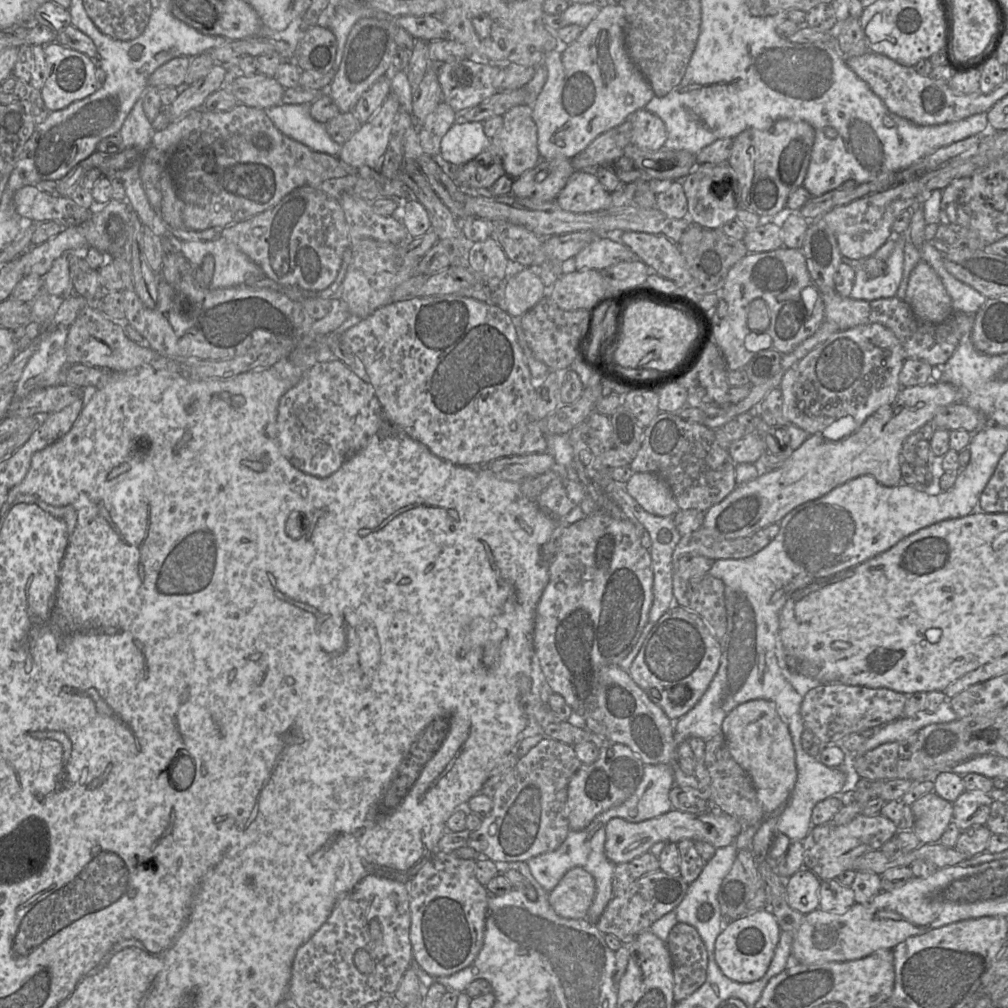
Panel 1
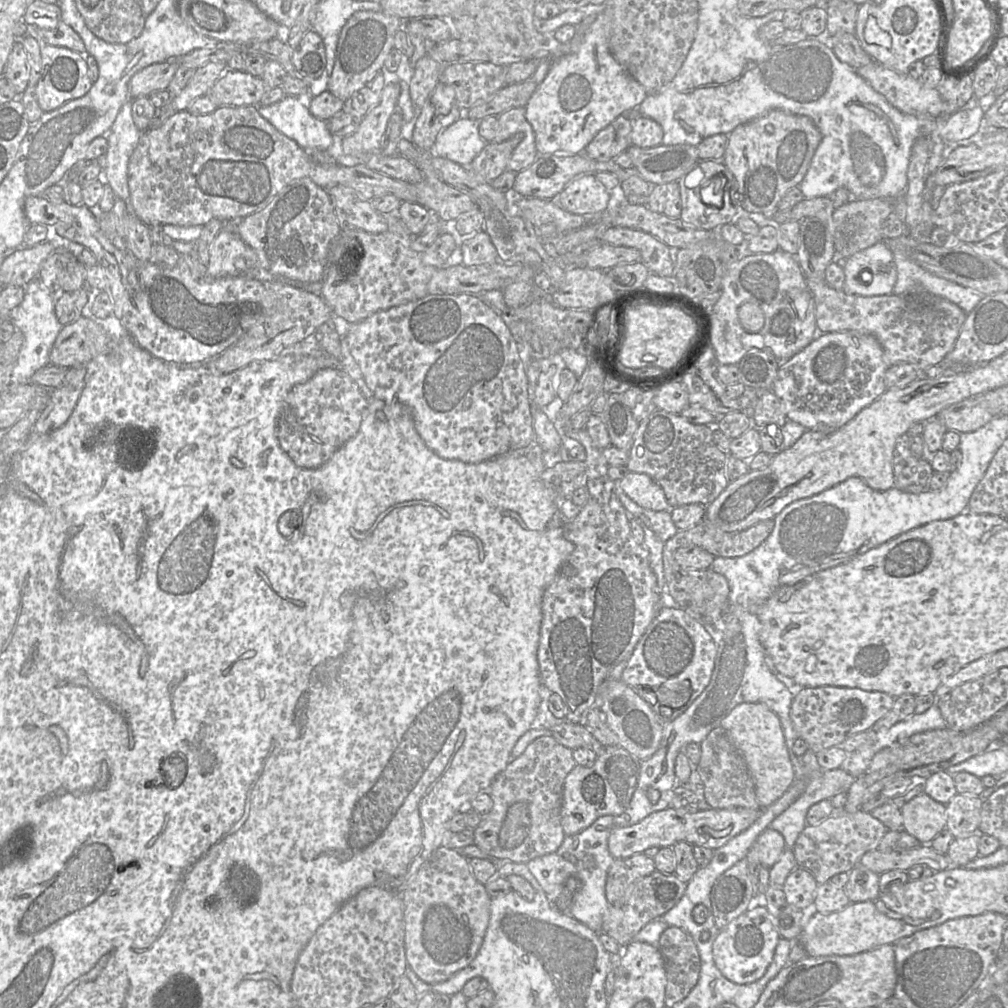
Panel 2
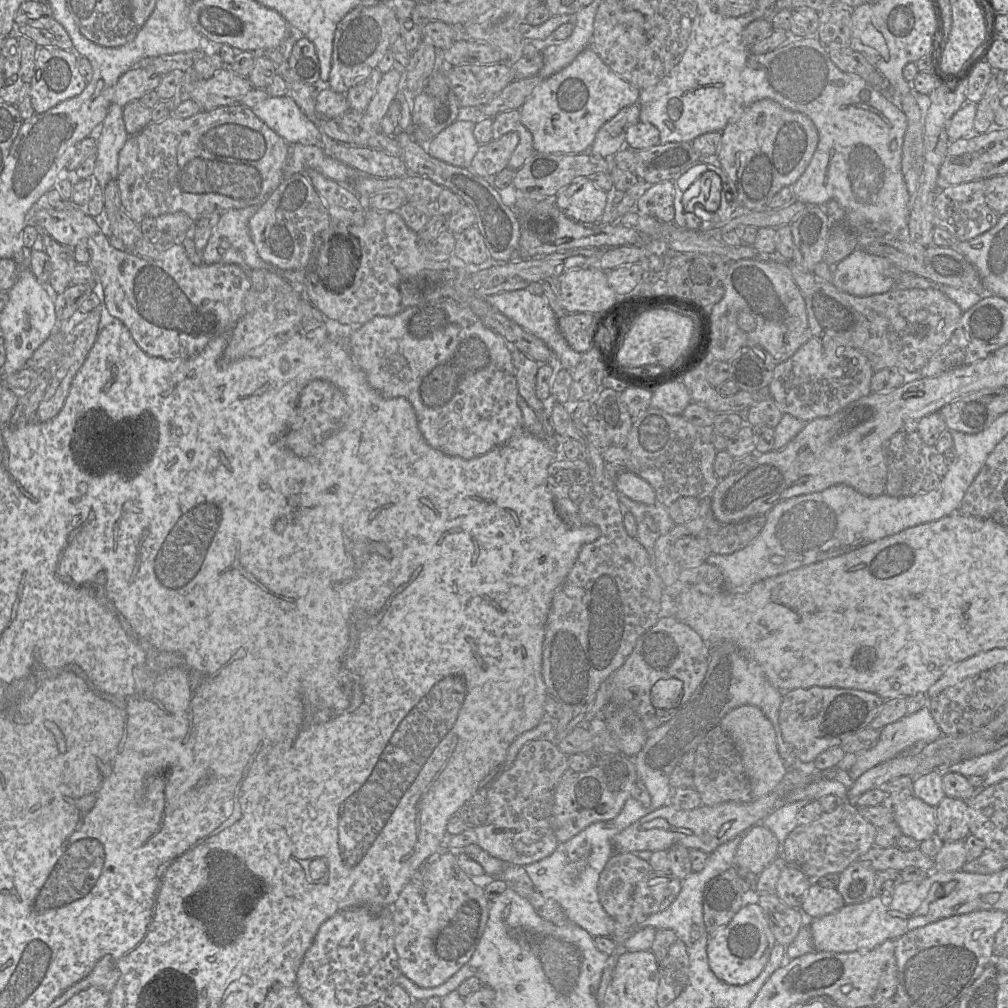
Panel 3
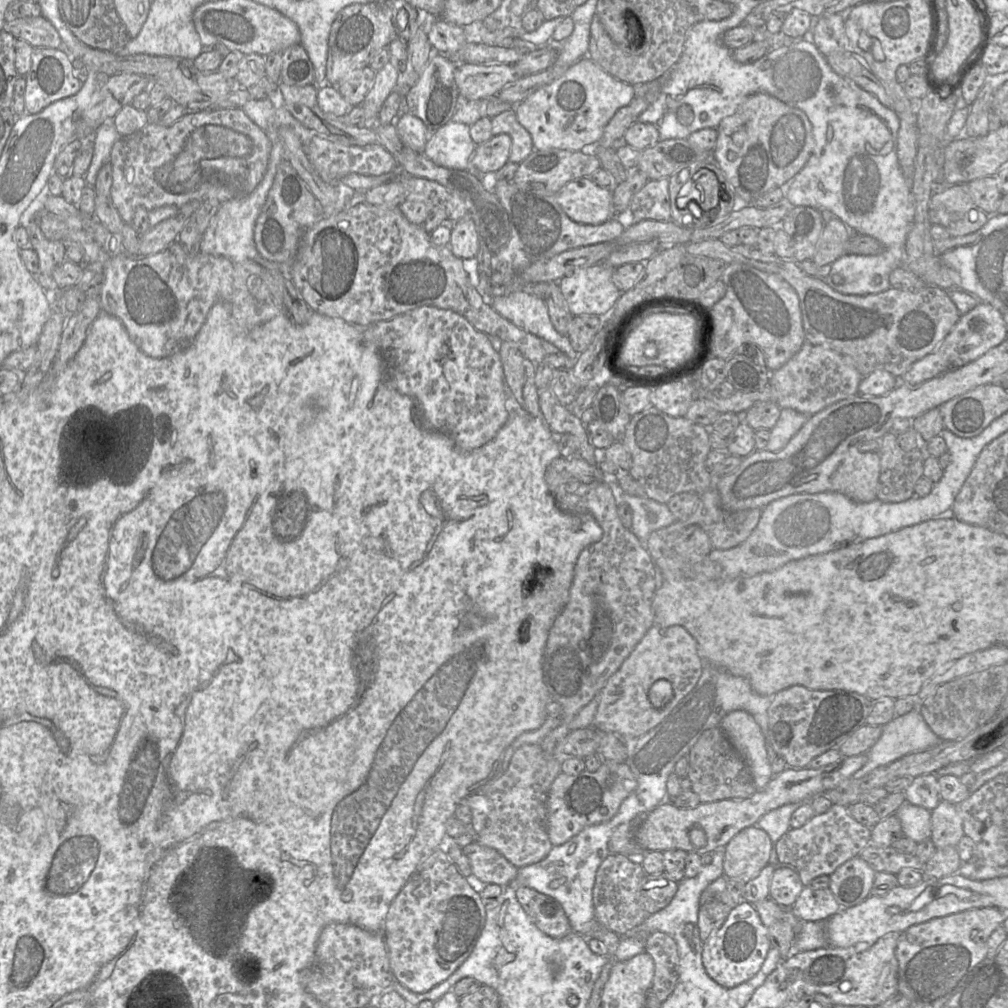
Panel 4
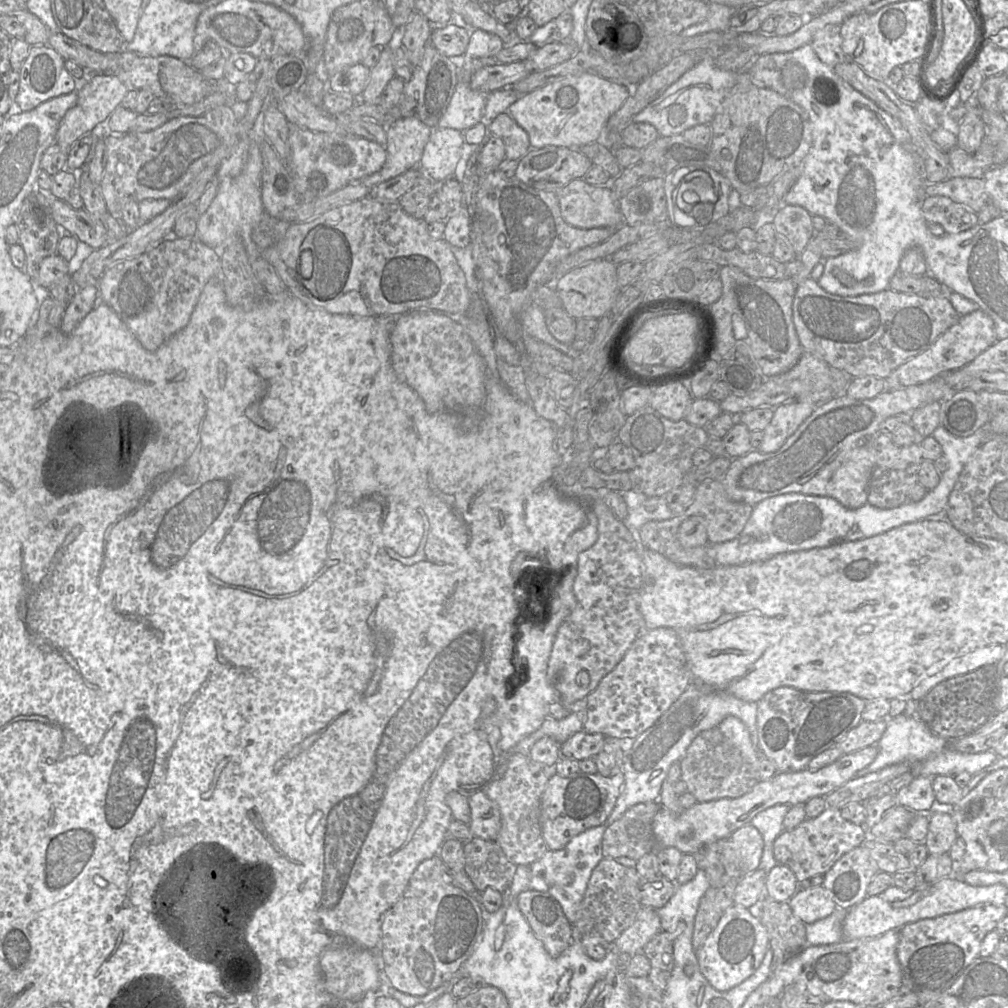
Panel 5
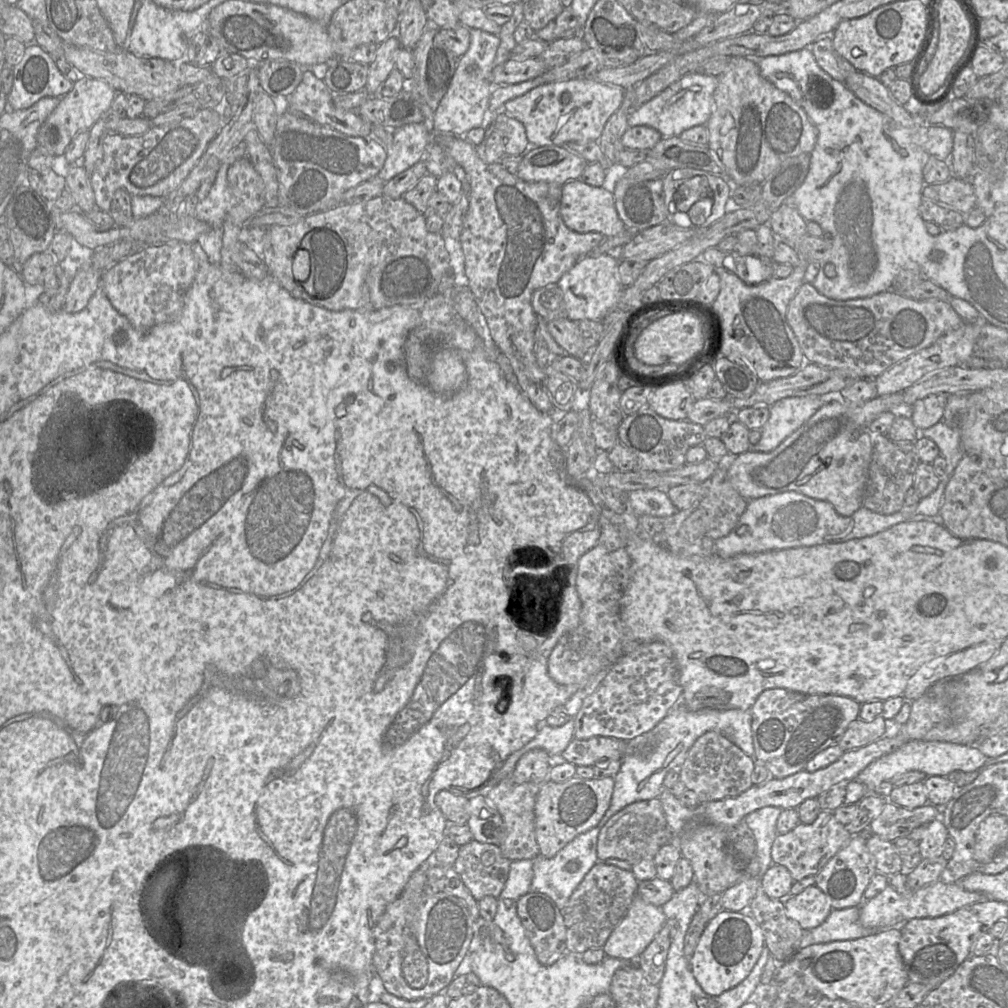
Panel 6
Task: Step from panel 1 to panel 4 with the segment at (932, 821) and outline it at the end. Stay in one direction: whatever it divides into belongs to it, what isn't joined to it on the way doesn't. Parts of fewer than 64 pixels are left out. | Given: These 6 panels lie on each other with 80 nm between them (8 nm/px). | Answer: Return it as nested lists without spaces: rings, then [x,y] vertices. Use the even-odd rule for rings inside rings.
[[[905,801],[895,814],[905,837],[917,844],[931,837],[931,811]]]

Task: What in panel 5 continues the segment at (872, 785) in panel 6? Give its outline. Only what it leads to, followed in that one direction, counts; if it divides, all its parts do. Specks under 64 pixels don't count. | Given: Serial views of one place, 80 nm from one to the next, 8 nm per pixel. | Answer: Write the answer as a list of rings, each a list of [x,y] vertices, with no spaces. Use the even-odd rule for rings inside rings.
[[[901,714],[894,718],[887,718],[886,730],[877,743],[877,757],[867,767],[859,770],[853,779],[900,762],[914,762],[911,773],[915,776],[954,776],[960,772],[968,772],[973,776],[998,759],[997,754],[992,750],[974,754],[961,753],[950,747],[950,741],[932,733],[927,725],[916,717]]]

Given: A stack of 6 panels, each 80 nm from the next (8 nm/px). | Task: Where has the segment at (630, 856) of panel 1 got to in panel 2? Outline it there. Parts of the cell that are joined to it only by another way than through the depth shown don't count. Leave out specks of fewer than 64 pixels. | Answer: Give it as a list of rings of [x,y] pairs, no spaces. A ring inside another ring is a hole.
[[[670,806],[648,815],[632,826],[614,828],[608,838],[608,849],[614,859],[625,859],[643,853],[650,847],[673,847],[681,841],[715,850],[753,824],[760,814],[761,809],[705,808],[697,812],[688,812]]]

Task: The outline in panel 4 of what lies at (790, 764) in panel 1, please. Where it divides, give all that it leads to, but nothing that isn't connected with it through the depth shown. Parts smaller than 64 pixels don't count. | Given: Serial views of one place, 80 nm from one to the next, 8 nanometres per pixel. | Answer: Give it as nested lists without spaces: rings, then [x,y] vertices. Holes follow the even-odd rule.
[[[734,710],[721,719],[719,727],[741,755],[756,790],[763,789],[774,775],[767,755],[766,737],[753,716],[745,710]]]

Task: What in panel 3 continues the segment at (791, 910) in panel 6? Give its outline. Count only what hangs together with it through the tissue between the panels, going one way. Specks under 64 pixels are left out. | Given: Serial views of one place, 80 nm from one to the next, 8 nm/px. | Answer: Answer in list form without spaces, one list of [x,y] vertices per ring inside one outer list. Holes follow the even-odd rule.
[[[813,884],[809,887],[800,907],[807,919],[815,919],[837,911],[845,901],[836,888]]]

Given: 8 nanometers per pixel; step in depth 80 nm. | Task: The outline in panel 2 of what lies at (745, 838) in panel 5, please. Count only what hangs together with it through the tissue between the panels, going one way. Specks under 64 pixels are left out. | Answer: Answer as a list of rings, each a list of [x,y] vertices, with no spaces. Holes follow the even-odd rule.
[[[767,827],[756,838],[746,858],[749,863],[759,863],[762,867],[770,868],[785,850],[785,840],[781,833]]]

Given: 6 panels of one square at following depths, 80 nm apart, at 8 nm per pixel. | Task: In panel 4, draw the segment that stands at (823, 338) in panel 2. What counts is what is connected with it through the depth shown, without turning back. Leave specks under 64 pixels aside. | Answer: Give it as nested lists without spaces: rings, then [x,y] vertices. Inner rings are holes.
[[[805,342],[782,367],[771,372],[769,385],[775,391],[775,403],[812,416],[828,406],[858,394],[863,376],[838,353]]]

